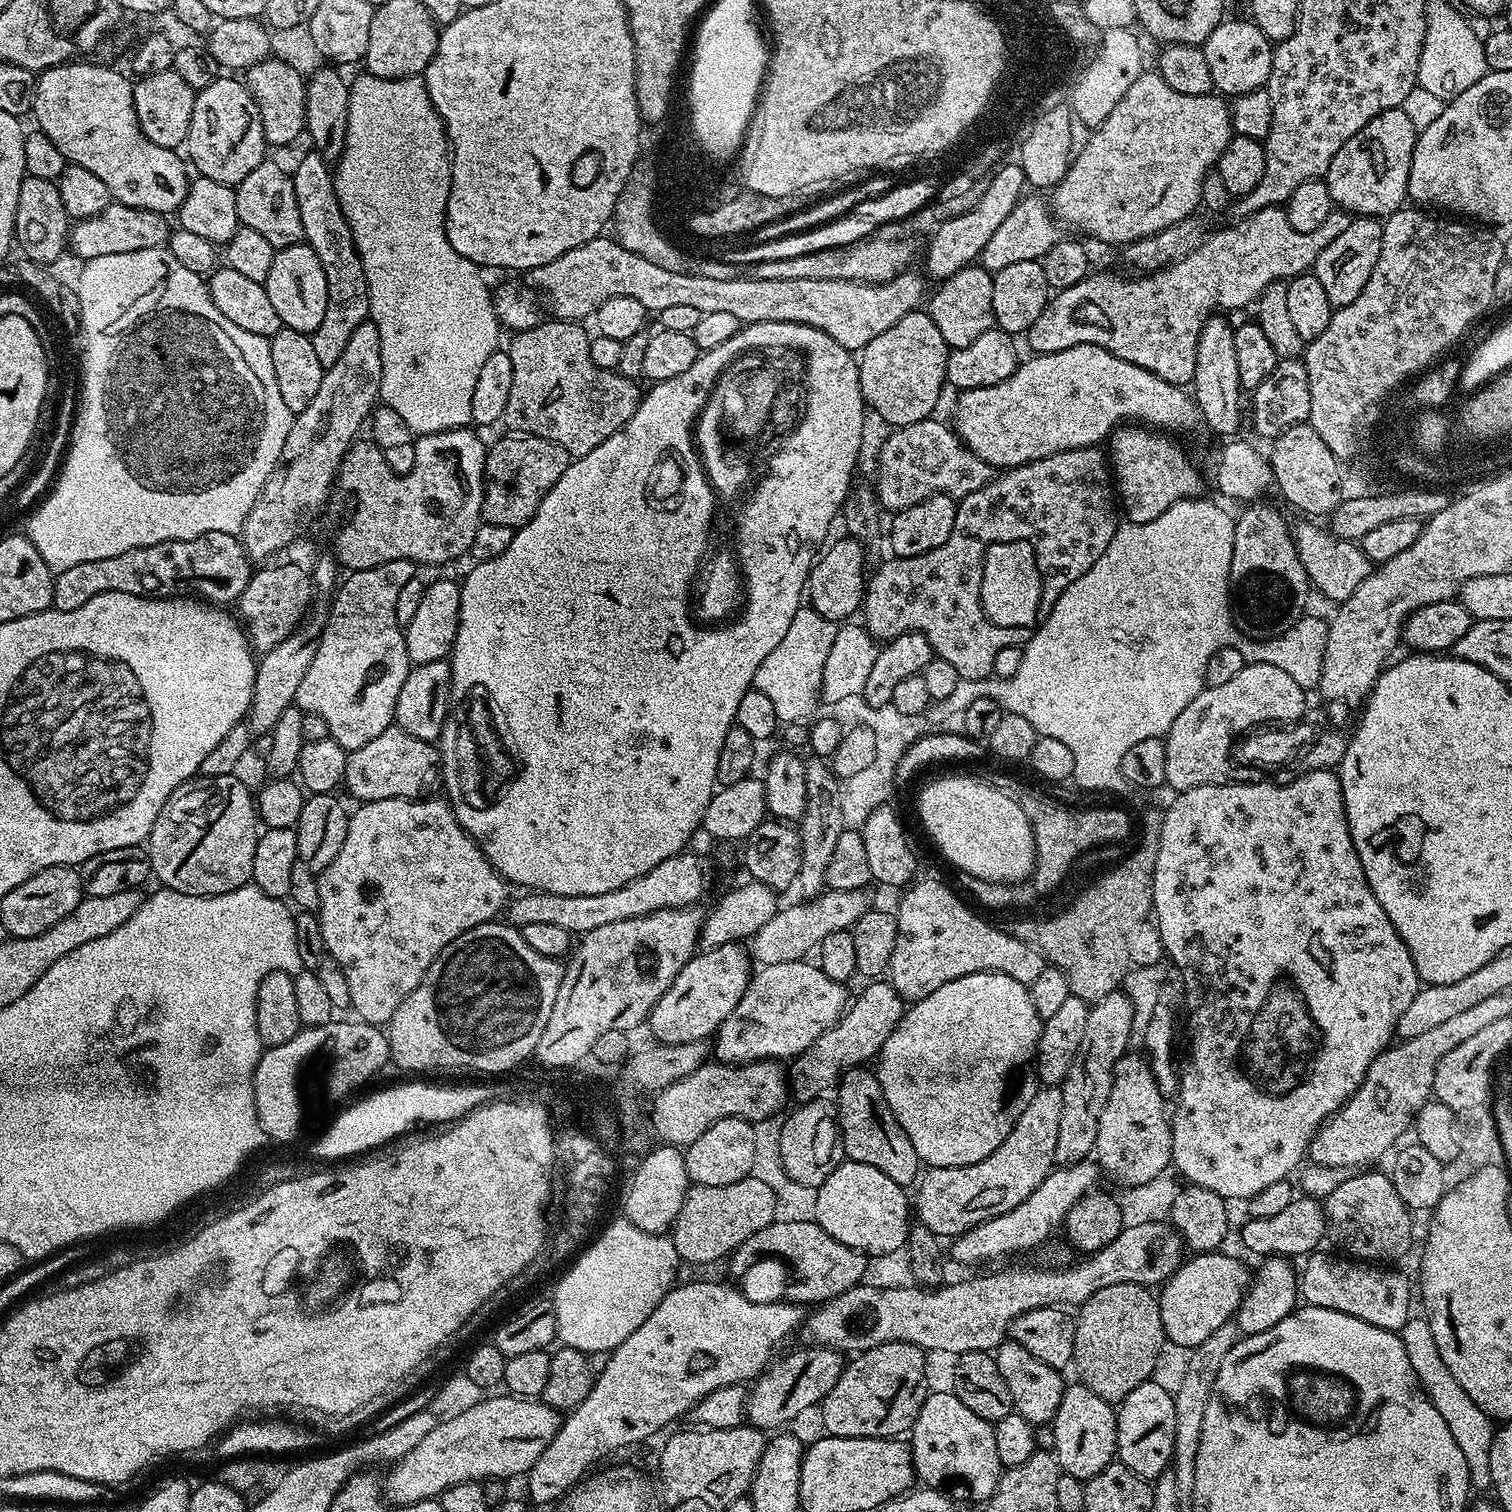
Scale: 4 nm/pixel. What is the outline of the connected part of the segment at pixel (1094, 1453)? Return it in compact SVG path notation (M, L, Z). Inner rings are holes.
M1073 1382L1065 1387L1050 1431L1051 1447L1061 1469L1067 1475L1087 1482L1097 1476L1106 1465L1113 1463L1116 1456L1116 1413L1113 1405L1098 1398L1098 1394L1094 1394L1094 1390L1090 1390L1085 1384Z

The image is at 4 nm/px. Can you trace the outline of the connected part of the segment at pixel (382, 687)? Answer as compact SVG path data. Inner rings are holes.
M395 560L347 575L331 597L332 609L327 609L314 662L302 677L294 704L303 713L321 717L330 739L350 753L393 727L394 702L410 667L404 628L394 618L394 605L402 586L417 579L418 568L408 560Z

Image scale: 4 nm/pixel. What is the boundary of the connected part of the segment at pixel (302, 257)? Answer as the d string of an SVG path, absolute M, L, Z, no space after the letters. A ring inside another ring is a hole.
M301 242L277 251L270 274L263 282L266 294L270 294L270 303L278 310L278 318L285 328L311 334L322 323L322 314L326 314L326 270L318 262L318 254L307 242Z

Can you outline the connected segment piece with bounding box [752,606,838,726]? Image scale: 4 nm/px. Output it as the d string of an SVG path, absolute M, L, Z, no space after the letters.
M801 606L790 621L782 642L778 642L778 646L766 654L762 666L758 666L758 674L754 674L752 679L754 688L770 698L781 725L796 724L804 719L807 721L813 715L811 712L816 704L821 703L823 671L837 627L837 621L822 618L822 614L810 606Z

